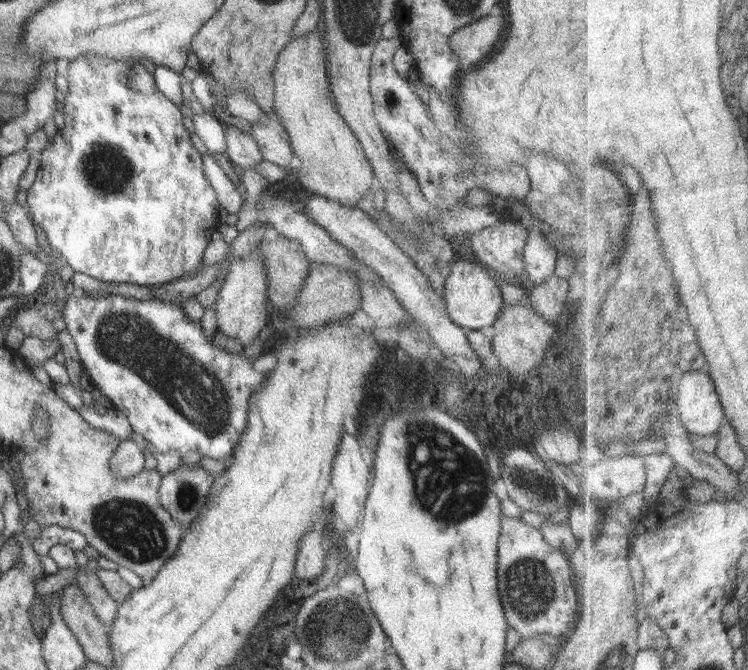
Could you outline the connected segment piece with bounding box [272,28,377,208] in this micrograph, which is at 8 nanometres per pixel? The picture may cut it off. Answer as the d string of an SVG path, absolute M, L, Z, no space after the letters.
M317 28L309 35L291 37L288 44L278 55L278 60L272 72L275 80L274 110L272 112L278 116L282 126L288 133L295 155L302 161L298 178L302 182L302 186L306 188L304 192L320 195L338 204L346 205L348 208L354 208L364 194L377 187L377 178L371 162L363 151L361 142L336 109L327 73L323 33L322 30Z

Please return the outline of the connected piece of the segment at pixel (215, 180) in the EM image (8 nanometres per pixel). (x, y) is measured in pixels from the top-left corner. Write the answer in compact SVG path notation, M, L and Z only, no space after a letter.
M204 153L202 160L206 180L216 191L219 207L224 208L230 215L237 215L243 205L242 194L236 189L234 182L228 178L226 172L218 165L212 155Z

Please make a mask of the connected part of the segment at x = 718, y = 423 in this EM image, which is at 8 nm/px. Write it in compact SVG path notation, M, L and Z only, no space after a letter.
M703 370L684 374L677 410L692 434L719 434L729 423L716 381L709 372Z

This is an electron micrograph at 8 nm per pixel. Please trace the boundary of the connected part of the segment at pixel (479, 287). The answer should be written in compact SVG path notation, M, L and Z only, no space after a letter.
M458 256L451 264L450 273L444 282L444 300L450 318L467 330L480 331L485 326L492 326L505 304L498 286L499 280L488 267Z

